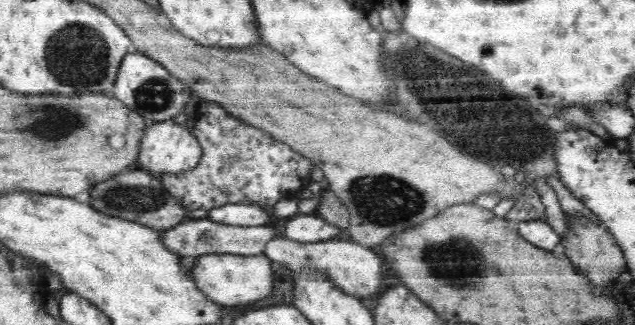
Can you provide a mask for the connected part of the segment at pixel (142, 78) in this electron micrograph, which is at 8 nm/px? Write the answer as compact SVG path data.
M127 53L119 66L113 96L138 112L147 123L165 121L181 114L191 100L192 92L182 80L175 78L162 64L145 53Z

